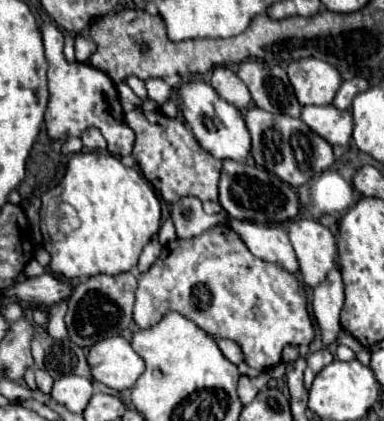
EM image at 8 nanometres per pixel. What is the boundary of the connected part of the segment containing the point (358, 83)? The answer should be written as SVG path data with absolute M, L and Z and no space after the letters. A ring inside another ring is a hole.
M364 78L346 80L346 82L342 82L340 90L336 92L336 98L334 98L332 106L336 106L338 110L348 110L350 104L352 104L352 100L354 100L354 96L358 92L364 92L364 90L368 90L368 82Z

